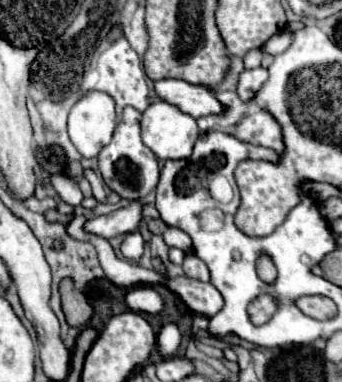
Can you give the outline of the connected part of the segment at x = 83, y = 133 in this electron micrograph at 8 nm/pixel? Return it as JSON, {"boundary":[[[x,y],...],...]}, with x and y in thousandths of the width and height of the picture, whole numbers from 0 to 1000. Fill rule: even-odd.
{"boundary":[[[287,236],[246,241],[199,304],[205,366],[246,414],[281,414],[327,366],[339,330],[339,267],[322,246]]]}

